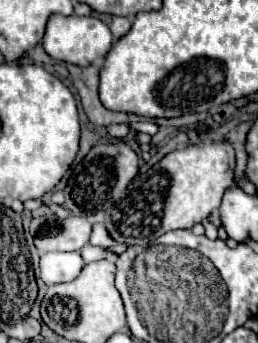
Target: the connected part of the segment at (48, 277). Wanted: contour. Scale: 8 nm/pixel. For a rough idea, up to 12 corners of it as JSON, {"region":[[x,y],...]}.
{"region":[[44,253],[46,285],[74,281],[84,263],[78,253]]}

